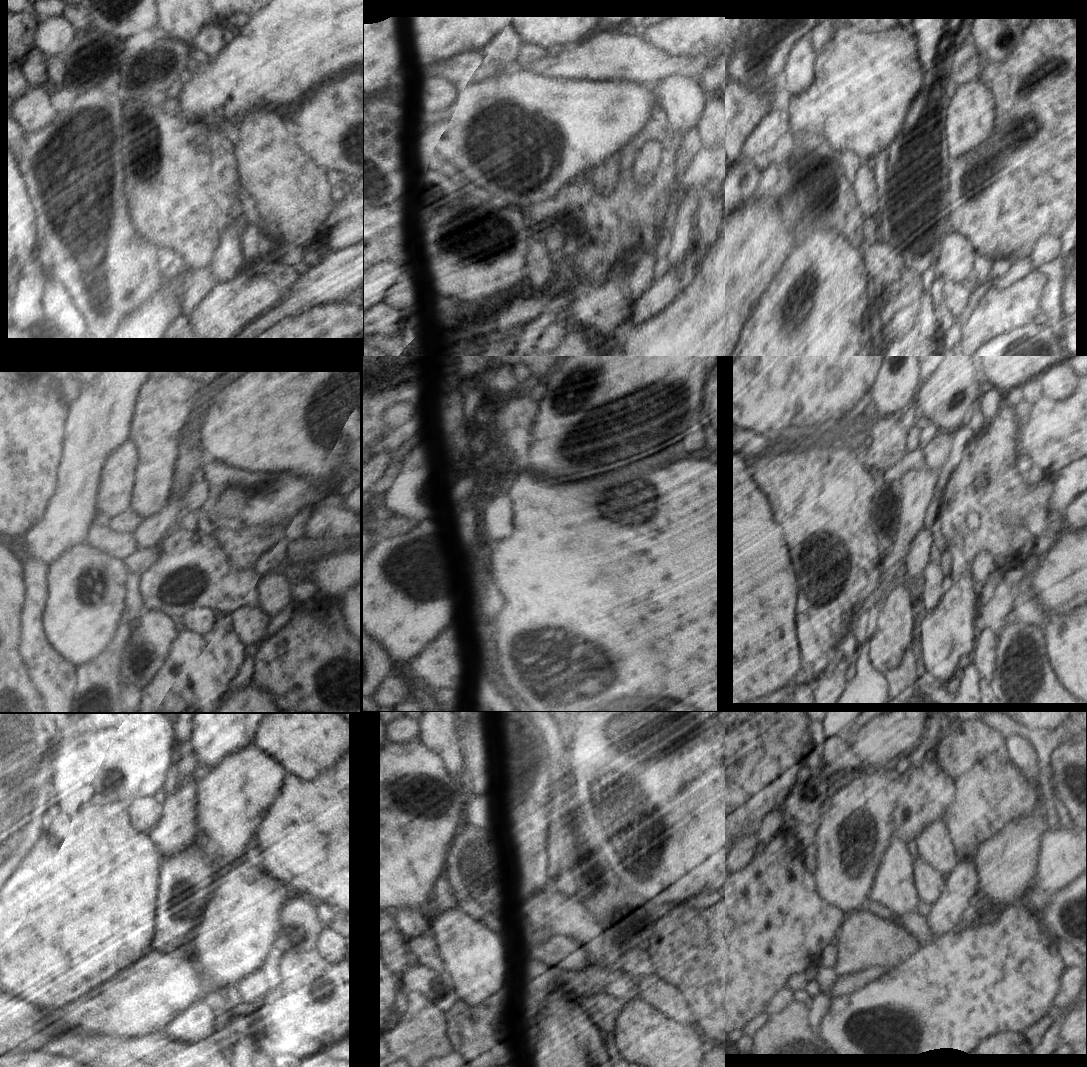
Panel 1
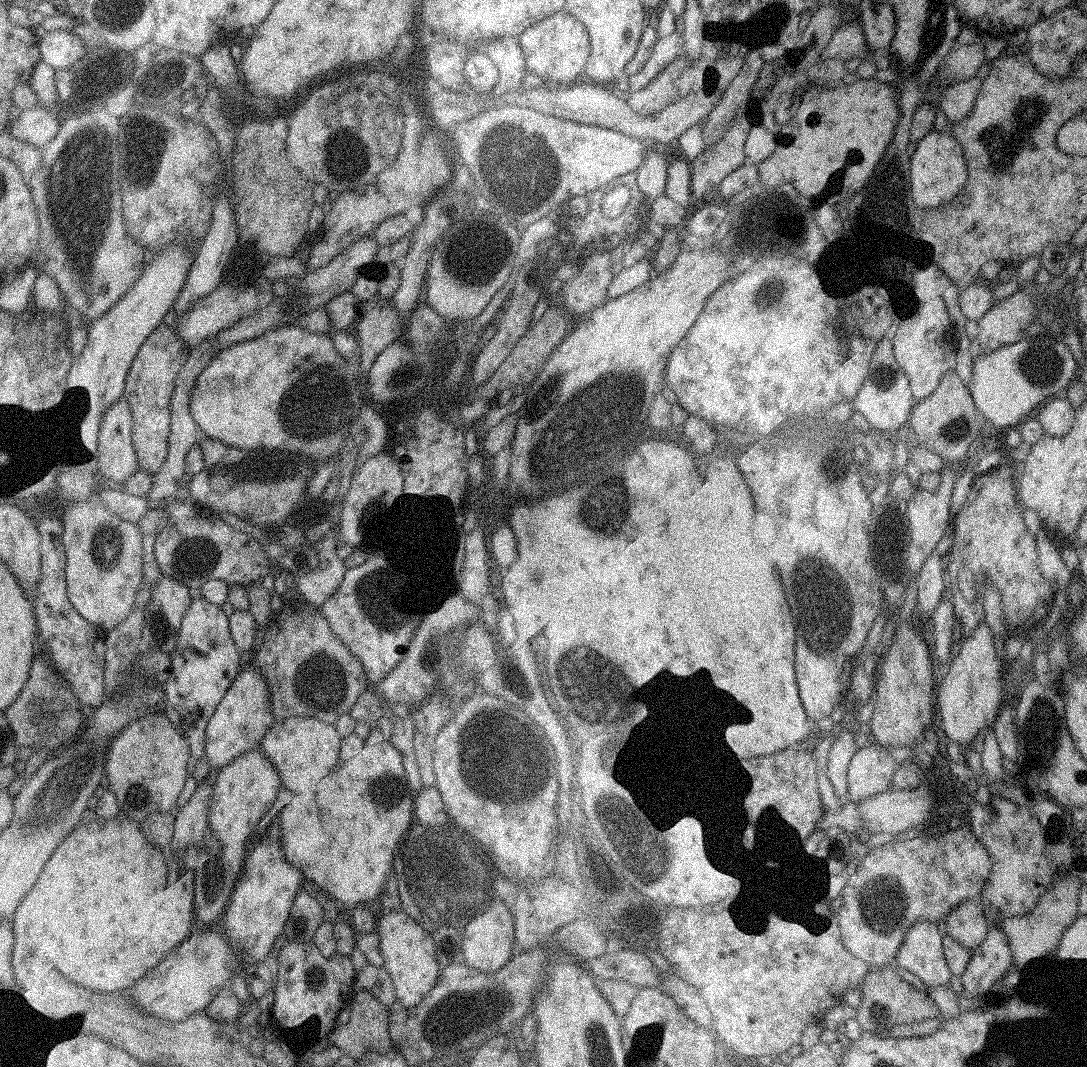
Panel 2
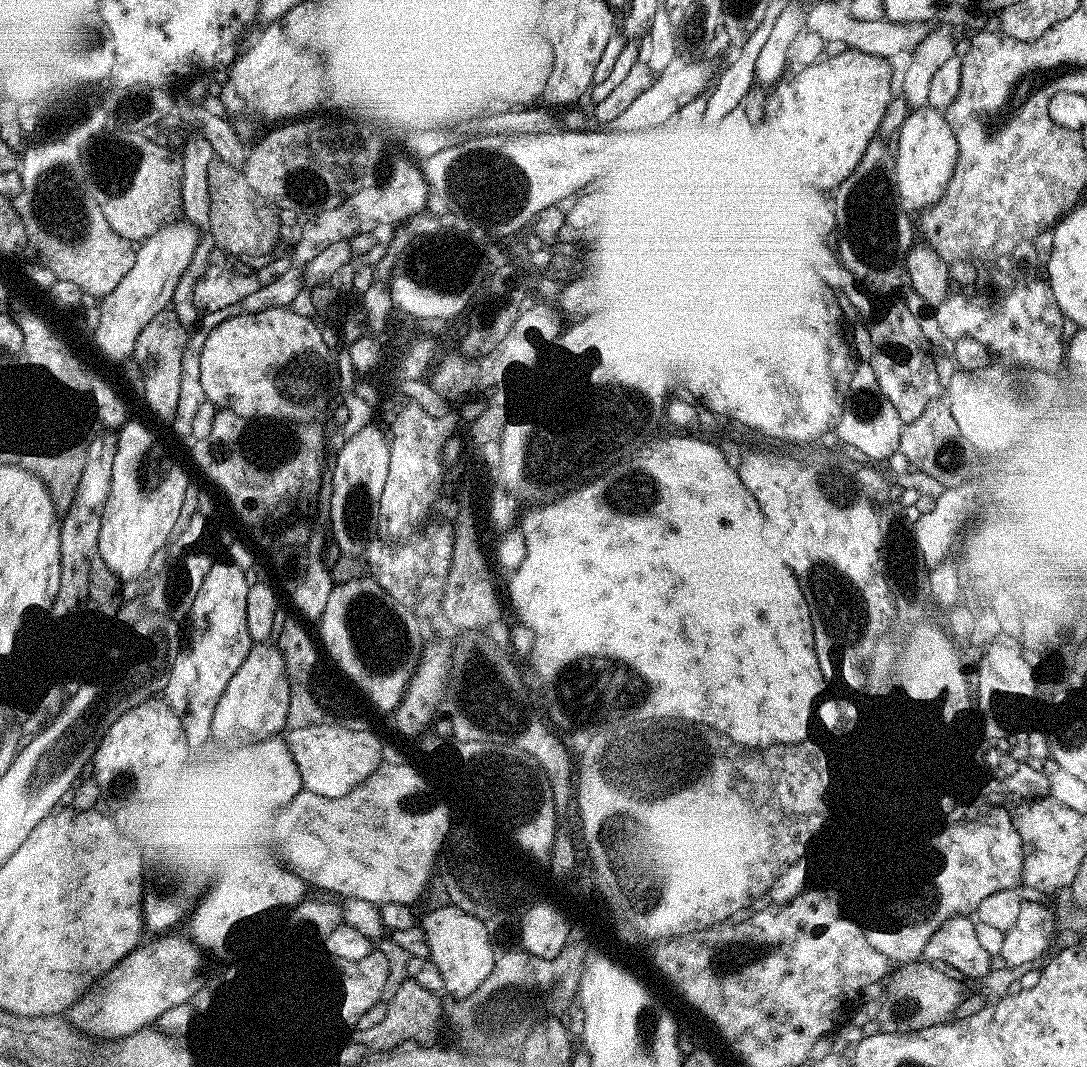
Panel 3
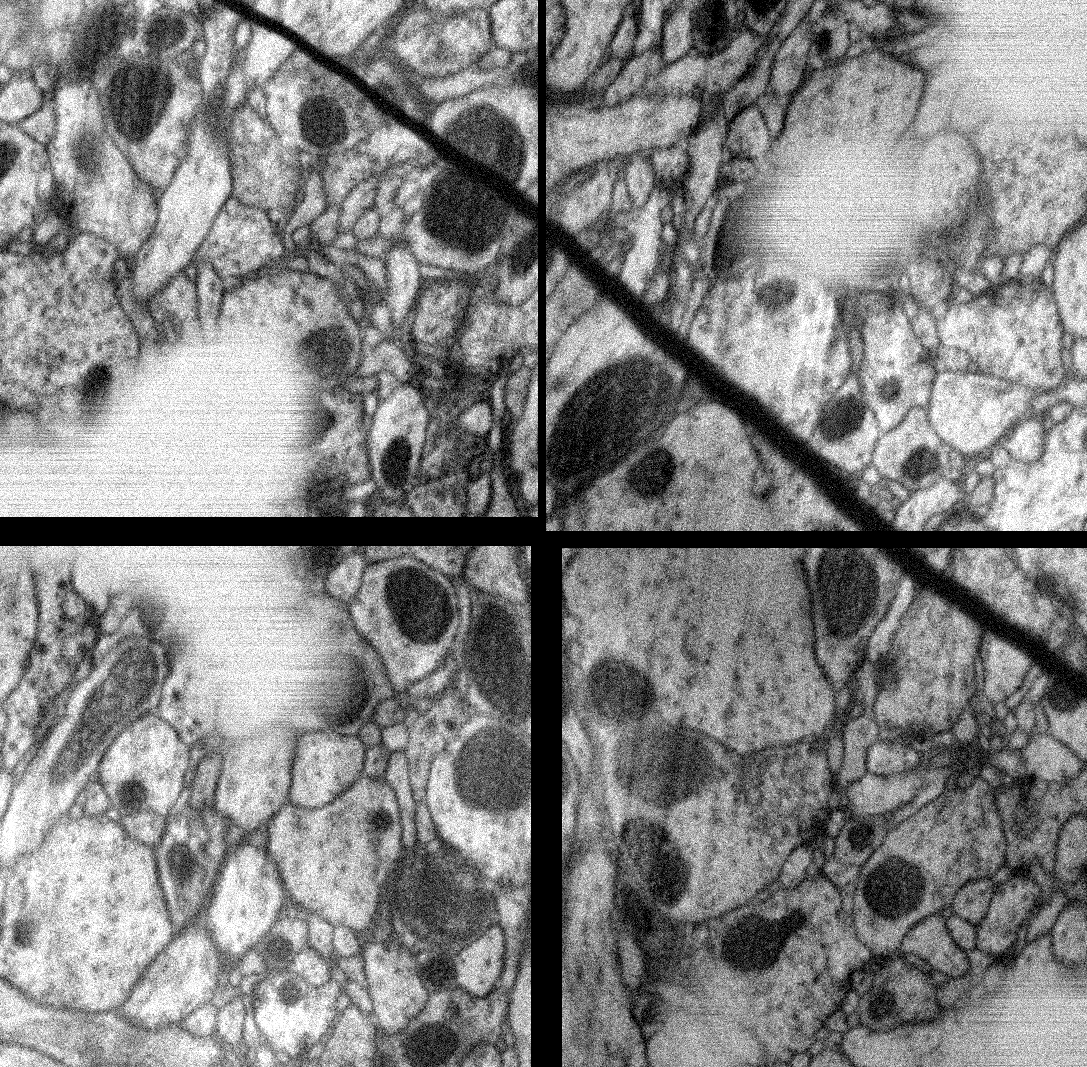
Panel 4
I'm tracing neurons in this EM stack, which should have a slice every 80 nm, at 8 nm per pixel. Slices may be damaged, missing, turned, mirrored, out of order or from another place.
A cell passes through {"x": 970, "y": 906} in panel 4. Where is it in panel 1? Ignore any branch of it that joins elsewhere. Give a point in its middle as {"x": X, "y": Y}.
{"x": 934, "y": 844}

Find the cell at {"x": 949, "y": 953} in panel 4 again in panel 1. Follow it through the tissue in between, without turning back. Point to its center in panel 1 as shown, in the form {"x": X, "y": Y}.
{"x": 894, "y": 885}

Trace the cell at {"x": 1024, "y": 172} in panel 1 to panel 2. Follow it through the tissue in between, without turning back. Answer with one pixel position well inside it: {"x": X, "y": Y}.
{"x": 1022, "y": 194}

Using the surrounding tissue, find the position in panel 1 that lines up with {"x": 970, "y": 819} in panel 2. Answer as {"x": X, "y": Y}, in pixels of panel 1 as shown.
{"x": 935, "y": 741}

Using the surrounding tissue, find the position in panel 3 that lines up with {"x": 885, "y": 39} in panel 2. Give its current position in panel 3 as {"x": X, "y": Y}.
{"x": 865, "y": 16}

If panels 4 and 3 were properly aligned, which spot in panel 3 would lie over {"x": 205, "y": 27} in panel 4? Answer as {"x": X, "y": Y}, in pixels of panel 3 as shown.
{"x": 177, "y": 99}

